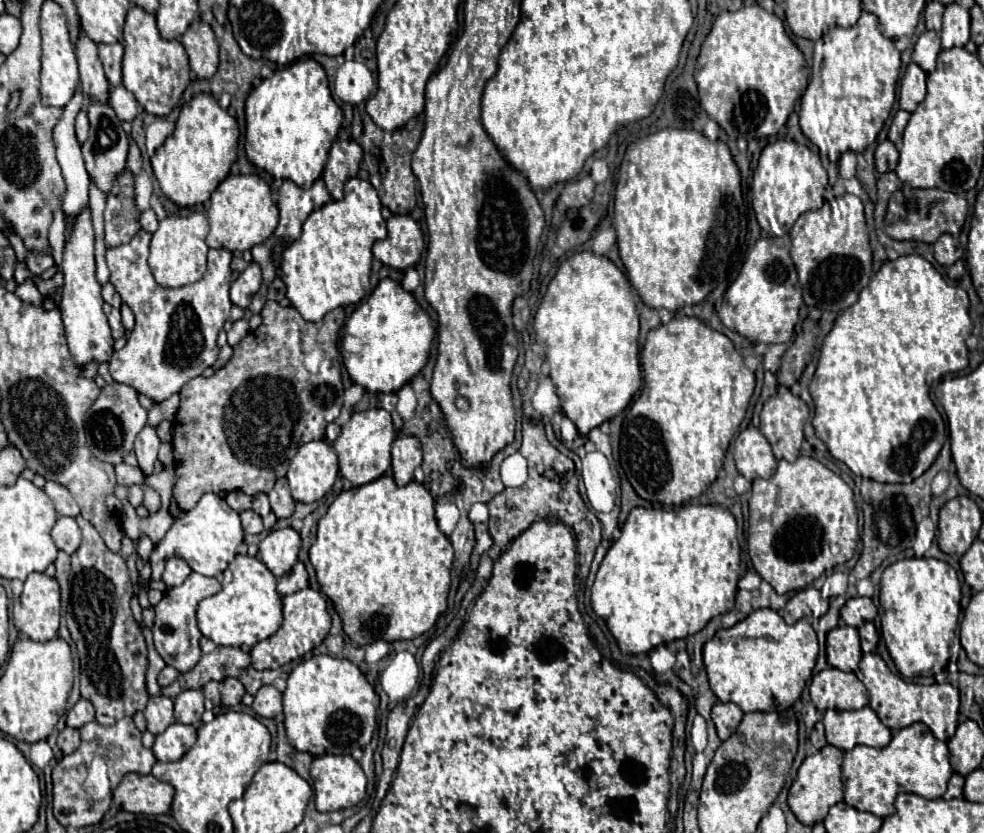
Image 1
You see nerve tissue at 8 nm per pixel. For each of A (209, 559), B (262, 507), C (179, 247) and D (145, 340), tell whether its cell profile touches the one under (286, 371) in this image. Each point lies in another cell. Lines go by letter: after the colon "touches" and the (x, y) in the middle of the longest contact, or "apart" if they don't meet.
A: touches (201, 497)
B: touches (260, 492)
C: apart
D: touches (188, 382)

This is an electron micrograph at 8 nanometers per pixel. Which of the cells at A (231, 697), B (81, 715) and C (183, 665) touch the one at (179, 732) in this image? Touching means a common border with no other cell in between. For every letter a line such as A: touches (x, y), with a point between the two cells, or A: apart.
A: apart
B: apart
C: apart

